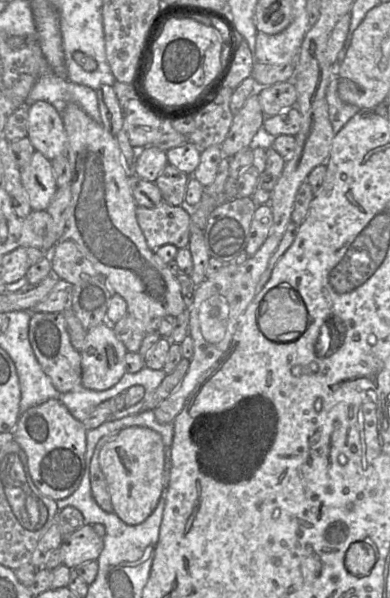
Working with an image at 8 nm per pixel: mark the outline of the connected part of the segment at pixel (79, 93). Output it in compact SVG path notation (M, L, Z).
M52 72L42 76L31 89L24 105L26 108L37 101L46 101L62 114L69 103L78 104L93 120L101 123L96 91L75 84Z

